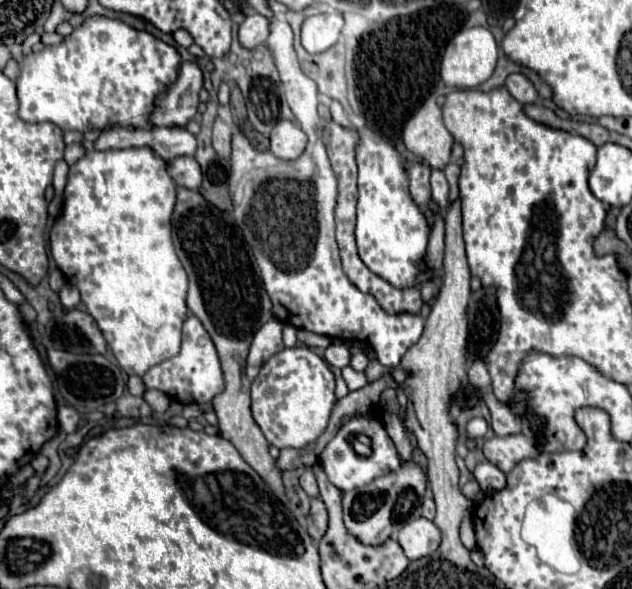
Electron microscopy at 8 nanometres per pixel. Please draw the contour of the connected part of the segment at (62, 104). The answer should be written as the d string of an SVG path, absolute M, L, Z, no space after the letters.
M100 16L88 18L80 28L66 36L62 44L46 46L42 52L30 52L28 56L24 56L20 76L16 80L20 102L18 114L24 122L52 122L62 130L80 132L102 128L106 124L132 124L138 128L148 128L150 124L146 122L146 114L152 110L154 96L176 80L178 66L178 52L162 40L150 36L148 32L138 32L120 20Z

